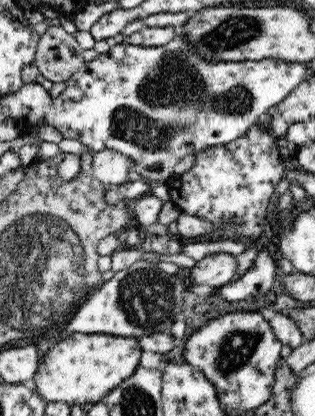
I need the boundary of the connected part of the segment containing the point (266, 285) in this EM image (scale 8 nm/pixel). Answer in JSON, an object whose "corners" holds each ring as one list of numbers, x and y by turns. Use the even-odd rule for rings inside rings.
{"corners":[[261,249,255,258,254,264,240,275,238,280,233,280,220,286,216,290,216,296,232,302,232,300,244,300,246,296,266,294,274,284,274,274,277,265,266,249]]}

